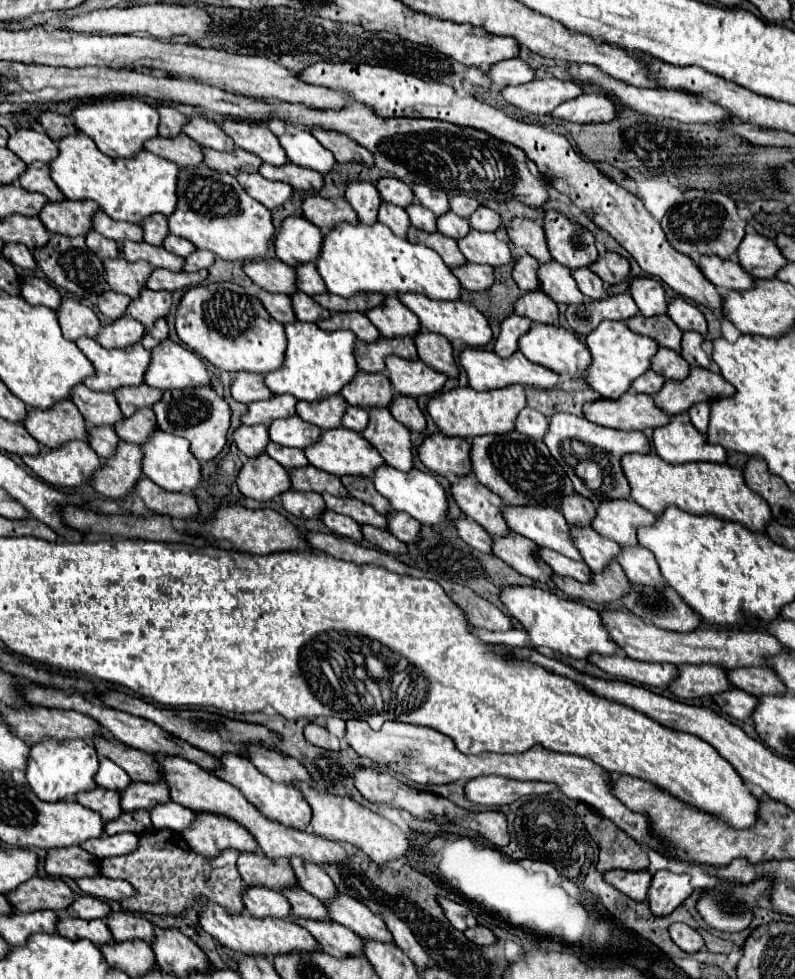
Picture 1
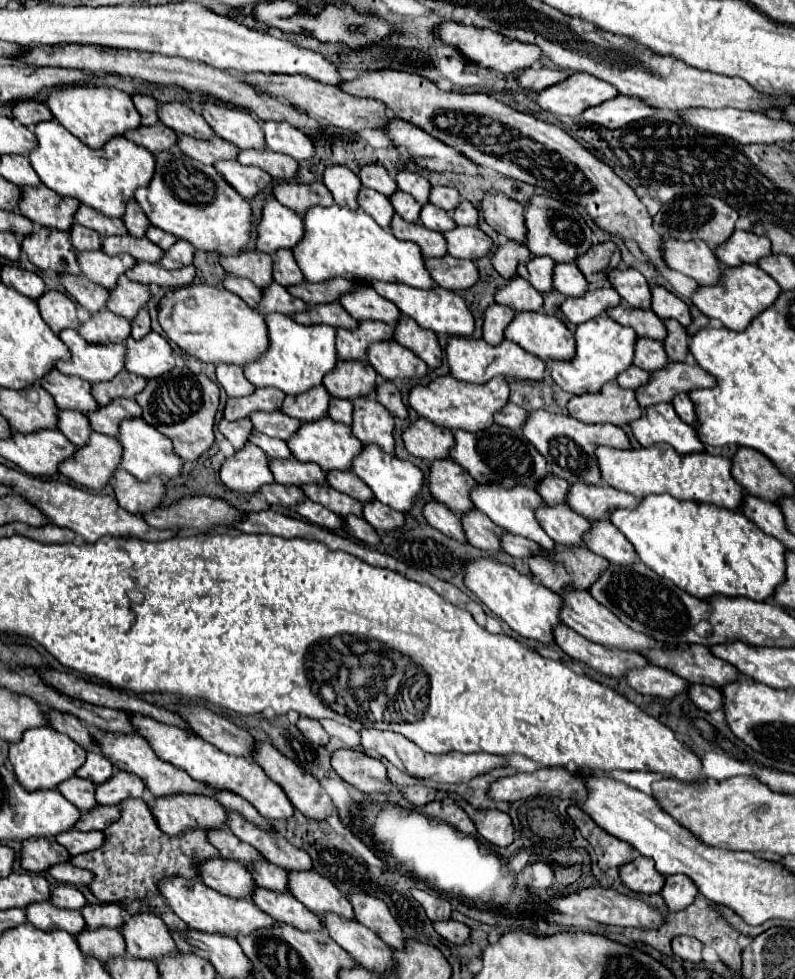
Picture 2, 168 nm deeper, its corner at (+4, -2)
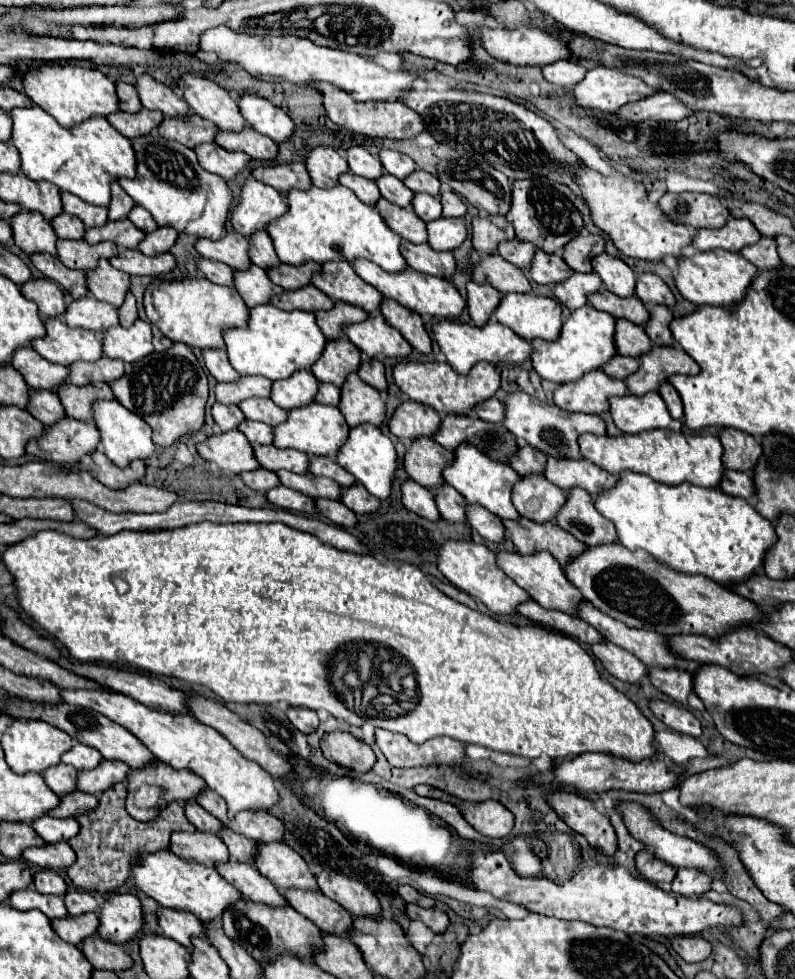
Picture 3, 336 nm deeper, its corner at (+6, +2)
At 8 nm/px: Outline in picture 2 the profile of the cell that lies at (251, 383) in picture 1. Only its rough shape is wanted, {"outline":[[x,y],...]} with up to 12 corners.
{"outline":[[216,366],[216,378],[230,398],[250,396],[256,388],[240,366]]}

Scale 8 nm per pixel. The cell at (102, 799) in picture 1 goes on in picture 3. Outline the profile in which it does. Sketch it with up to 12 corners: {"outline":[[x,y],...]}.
{"outline":[[46,768],[42,778],[60,796],[76,788],[76,768]]}

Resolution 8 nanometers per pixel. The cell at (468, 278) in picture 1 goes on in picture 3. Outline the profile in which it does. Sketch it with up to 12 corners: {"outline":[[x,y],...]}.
{"outline":[[402,242],[400,252],[410,268],[432,276],[456,270],[452,252],[428,244]]}

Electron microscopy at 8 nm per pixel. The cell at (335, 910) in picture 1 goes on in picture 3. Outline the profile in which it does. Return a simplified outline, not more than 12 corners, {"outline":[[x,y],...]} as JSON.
{"outline":[[258,842],[252,864],[278,888],[316,888],[284,842]]}

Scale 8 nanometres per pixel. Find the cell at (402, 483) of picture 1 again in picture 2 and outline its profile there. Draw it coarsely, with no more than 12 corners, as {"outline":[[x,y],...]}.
{"outline":[[364,446],[352,470],[382,504],[410,512],[424,474]]}

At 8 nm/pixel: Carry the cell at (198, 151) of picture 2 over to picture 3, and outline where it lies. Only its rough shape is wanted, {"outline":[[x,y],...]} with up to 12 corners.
{"outline":[[198,114],[164,118],[158,132],[188,148],[214,142],[218,128]]}

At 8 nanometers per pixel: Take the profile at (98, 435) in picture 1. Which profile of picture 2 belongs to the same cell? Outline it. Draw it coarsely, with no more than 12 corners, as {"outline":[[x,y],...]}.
{"outline":[[62,410],[58,430],[80,448],[92,426],[80,412]]}

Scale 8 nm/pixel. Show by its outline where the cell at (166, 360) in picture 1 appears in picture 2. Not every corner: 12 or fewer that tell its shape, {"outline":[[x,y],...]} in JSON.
{"outline":[[156,332],[126,340],[126,370],[160,378],[176,368]]}

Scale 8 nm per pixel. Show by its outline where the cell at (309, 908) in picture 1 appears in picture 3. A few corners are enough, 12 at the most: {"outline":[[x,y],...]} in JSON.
{"outline":[[220,830],[232,858],[252,864],[256,844],[244,834]]}

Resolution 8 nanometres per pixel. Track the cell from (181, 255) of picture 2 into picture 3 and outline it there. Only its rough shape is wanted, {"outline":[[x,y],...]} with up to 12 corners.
{"outline":[[168,226],[148,232],[138,250],[146,256],[168,252],[178,232]]}

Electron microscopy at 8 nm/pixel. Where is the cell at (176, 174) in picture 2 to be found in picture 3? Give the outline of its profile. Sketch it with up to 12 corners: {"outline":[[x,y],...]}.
{"outline":[[158,132],[134,138],[118,178],[158,226],[218,240],[224,178]]}

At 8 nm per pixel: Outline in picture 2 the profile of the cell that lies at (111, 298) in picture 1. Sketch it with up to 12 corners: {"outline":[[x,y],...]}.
{"outline":[[84,276],[62,284],[90,314],[106,308],[110,292]]}

